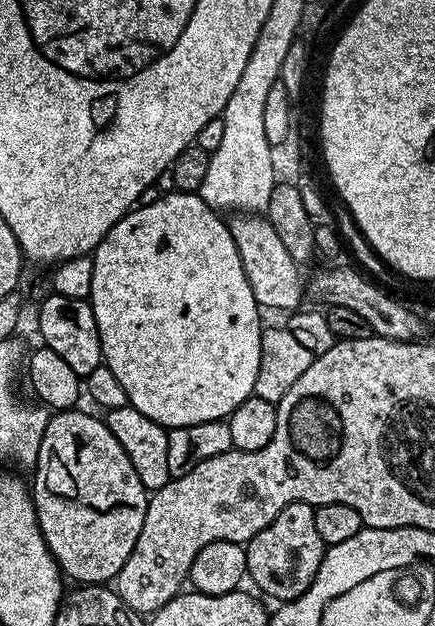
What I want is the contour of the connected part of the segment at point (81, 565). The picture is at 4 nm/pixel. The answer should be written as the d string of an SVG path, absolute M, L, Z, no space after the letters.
M81 411L53 412L50 415L47 430L43 430L43 442L39 446L35 471L32 473L33 505L43 538L62 573L68 579L70 576L77 580L73 582L81 586L108 585L119 574L123 562L127 562L131 550L135 550L139 530L143 530L150 493L143 482L139 482L139 474L135 474L135 466L131 466L127 450L119 446L119 438L111 434L104 419L100 415L92 416L89 412Z

